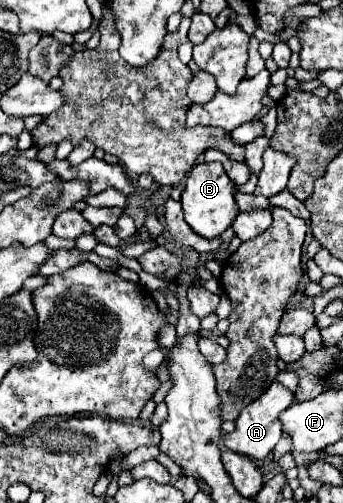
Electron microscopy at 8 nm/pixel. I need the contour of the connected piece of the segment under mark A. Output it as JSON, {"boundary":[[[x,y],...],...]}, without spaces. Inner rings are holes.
{"boundary":[[[273,381],[271,387],[251,405],[247,405],[243,409],[243,413],[239,415],[239,419],[235,421],[235,431],[223,435],[223,445],[239,455],[245,455],[253,461],[263,461],[273,447],[277,445],[277,441],[281,439],[281,425],[279,425],[279,413],[285,411],[289,405],[293,403],[293,393],[289,389],[285,389],[279,381]]]}

